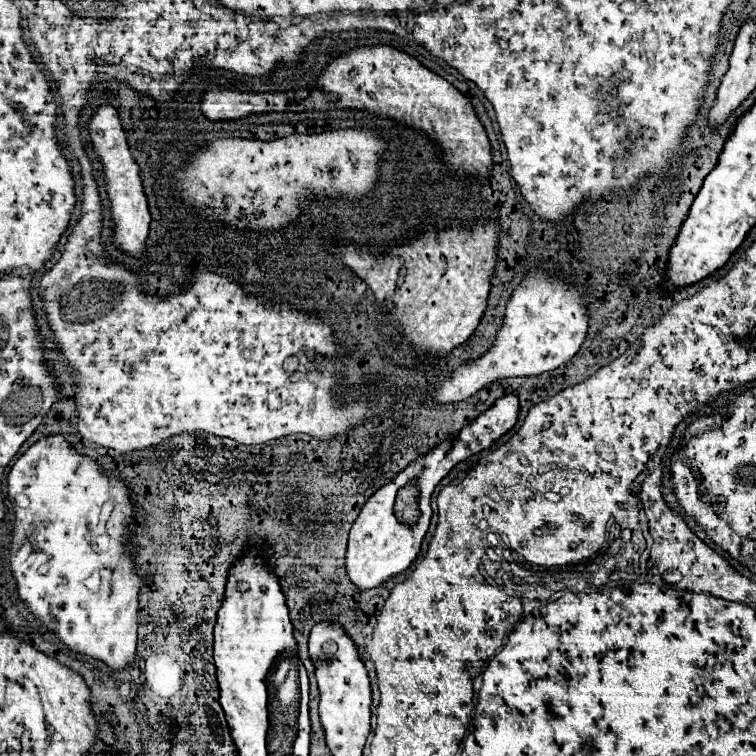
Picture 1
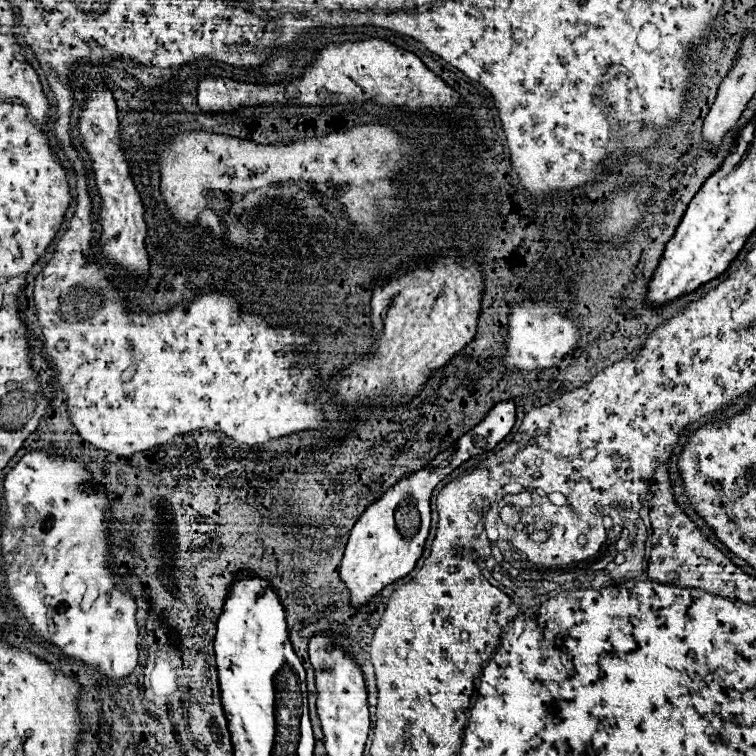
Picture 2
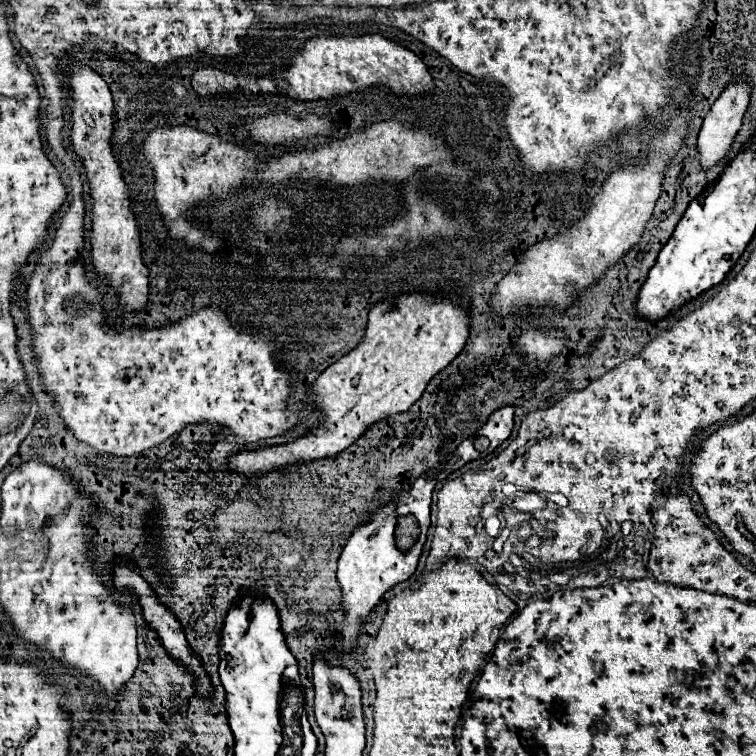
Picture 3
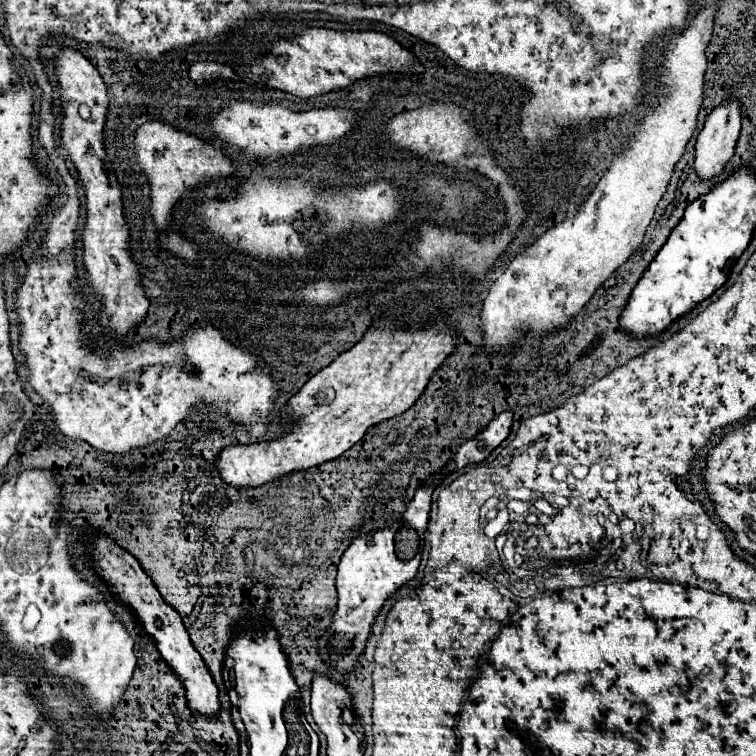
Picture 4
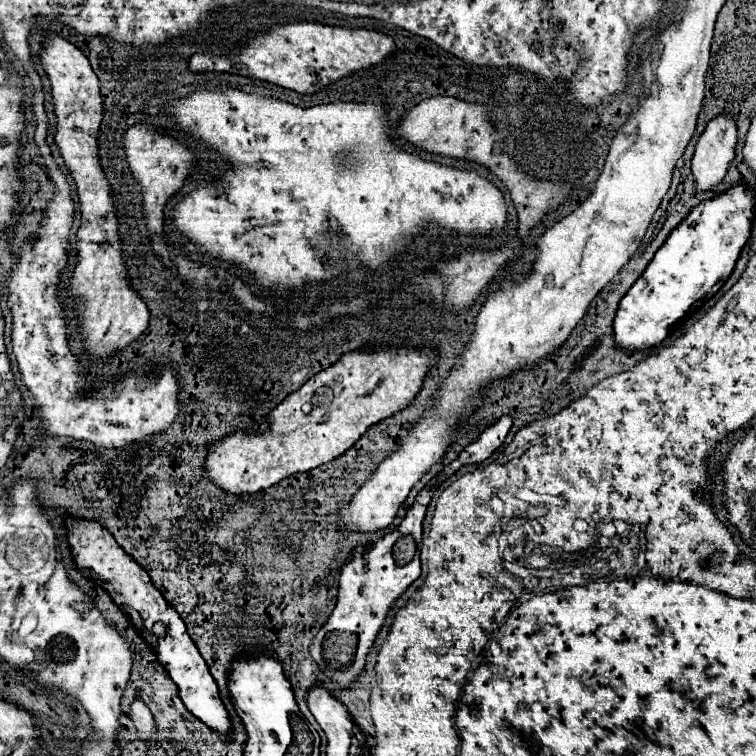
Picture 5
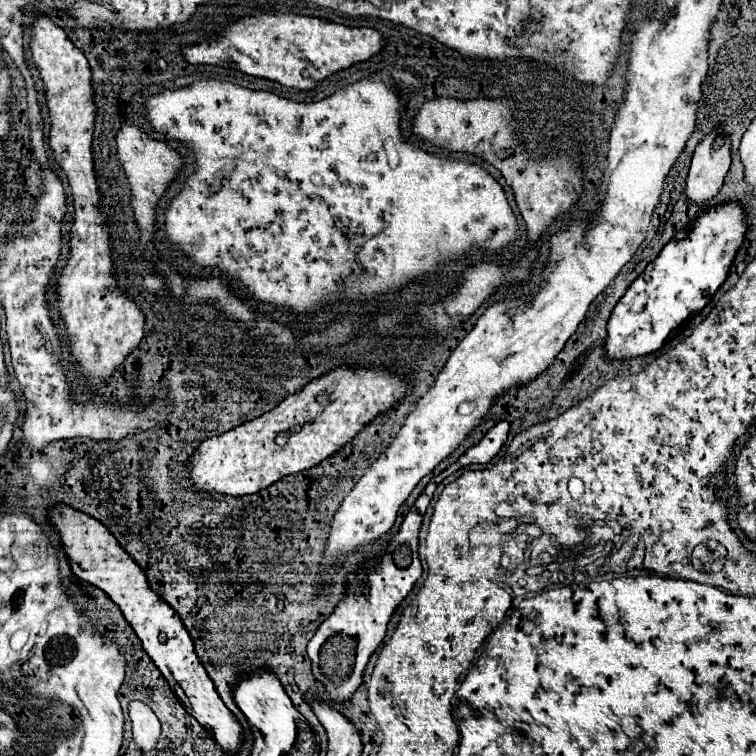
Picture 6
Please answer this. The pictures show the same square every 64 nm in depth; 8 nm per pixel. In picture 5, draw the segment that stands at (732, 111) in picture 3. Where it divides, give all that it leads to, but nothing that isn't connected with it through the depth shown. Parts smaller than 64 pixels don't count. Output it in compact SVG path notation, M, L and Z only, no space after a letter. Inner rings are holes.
M718 114L708 122L692 158L692 174L698 192L712 190L722 182L728 170L728 162L734 158L736 142L738 130L734 116Z

